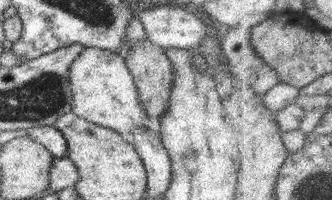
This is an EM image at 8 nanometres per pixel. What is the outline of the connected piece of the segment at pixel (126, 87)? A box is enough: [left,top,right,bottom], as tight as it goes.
[67,47,150,143]

